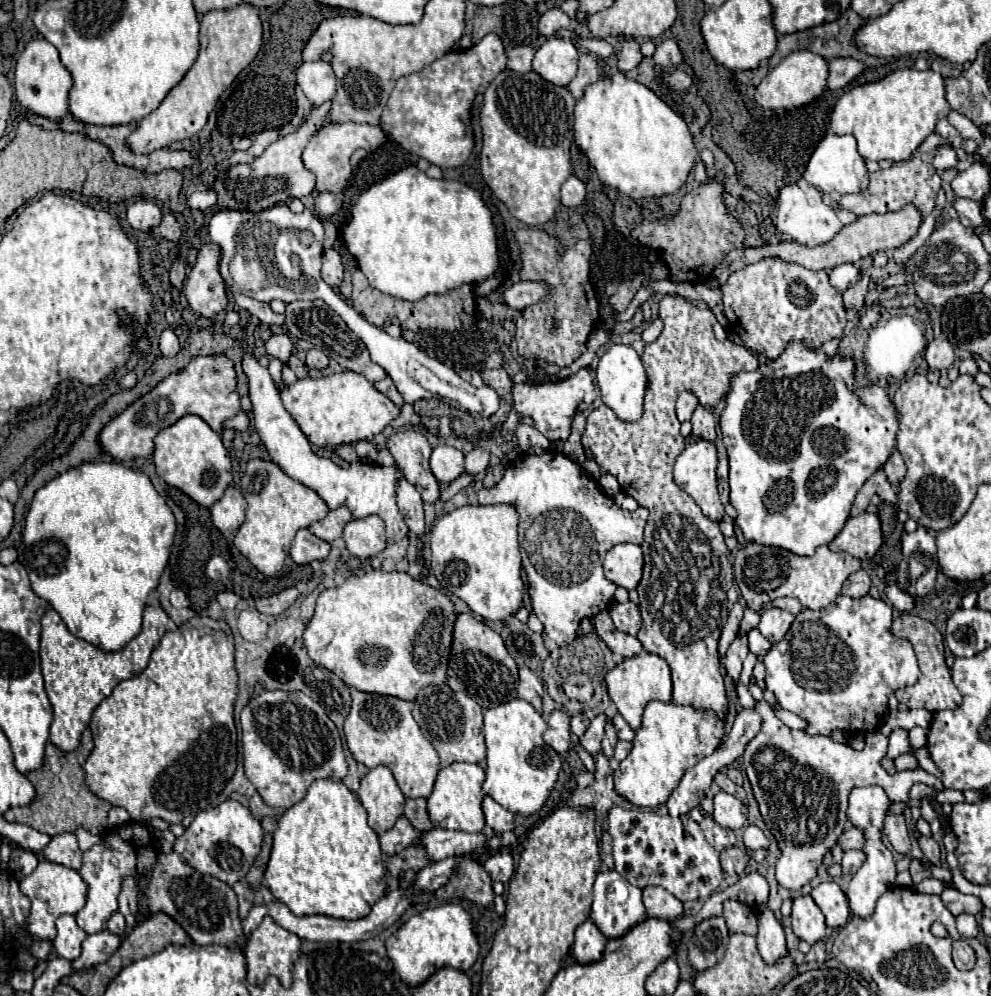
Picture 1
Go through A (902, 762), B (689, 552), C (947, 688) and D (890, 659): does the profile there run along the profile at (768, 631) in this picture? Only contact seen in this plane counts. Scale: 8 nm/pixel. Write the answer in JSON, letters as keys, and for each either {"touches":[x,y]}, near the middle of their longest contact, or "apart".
{"A":"apart","B":"apart","C":"apart","D":{"touches":[787,631]}}

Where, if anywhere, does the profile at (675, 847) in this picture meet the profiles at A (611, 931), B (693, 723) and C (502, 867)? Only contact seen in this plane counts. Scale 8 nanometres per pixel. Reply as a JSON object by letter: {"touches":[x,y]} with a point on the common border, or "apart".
{"A":{"touches":[619,873]},"B":{"touches":[646,808]},"C":"apart"}

